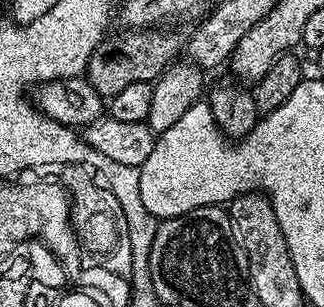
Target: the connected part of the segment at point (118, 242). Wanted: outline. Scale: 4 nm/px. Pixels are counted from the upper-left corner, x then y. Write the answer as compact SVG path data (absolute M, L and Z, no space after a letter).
M68 163L62 168L62 186L71 200L71 228L79 242L79 254L84 268L96 267L96 272L130 276L133 253L125 213L113 197L107 184L100 181L85 165Z

